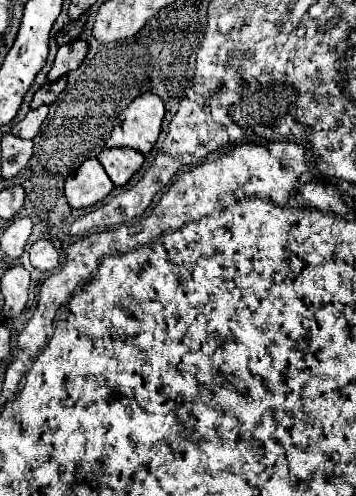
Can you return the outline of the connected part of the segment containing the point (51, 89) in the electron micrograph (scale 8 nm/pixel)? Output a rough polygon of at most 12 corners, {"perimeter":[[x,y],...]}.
{"perimeter":[[67,79],[45,83],[33,95],[31,109],[51,105]]}

